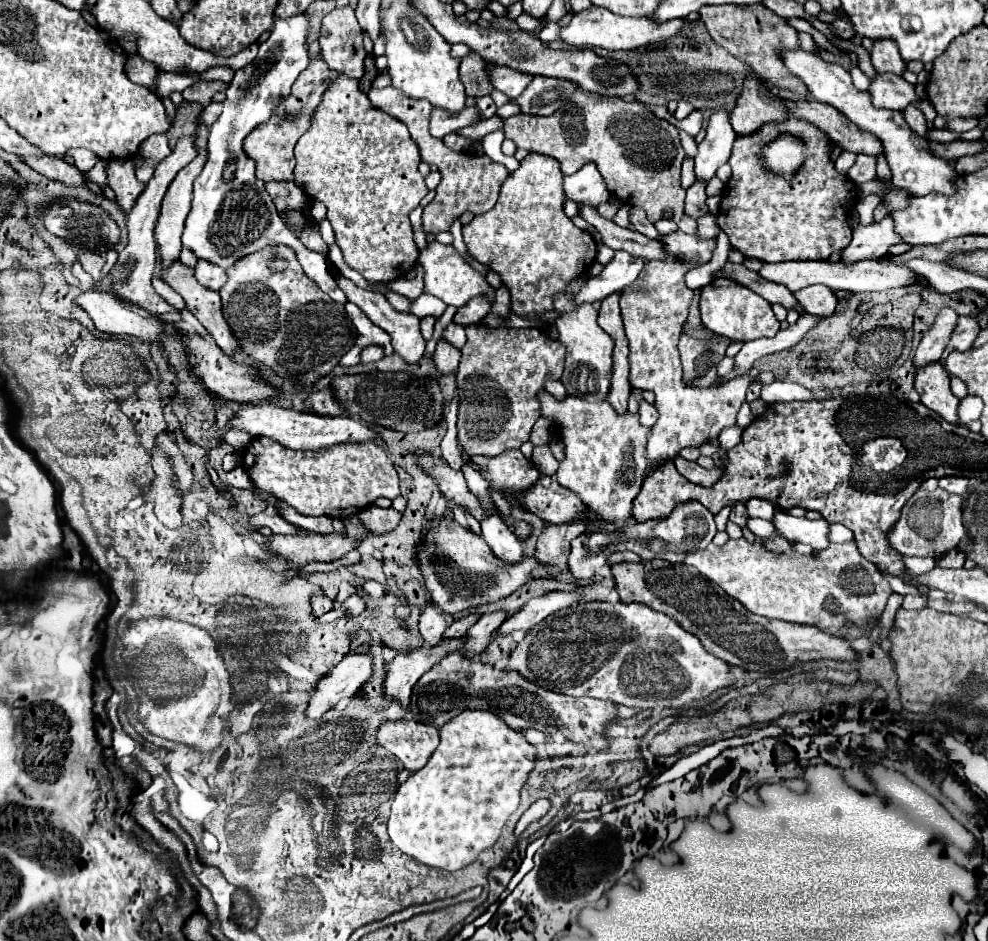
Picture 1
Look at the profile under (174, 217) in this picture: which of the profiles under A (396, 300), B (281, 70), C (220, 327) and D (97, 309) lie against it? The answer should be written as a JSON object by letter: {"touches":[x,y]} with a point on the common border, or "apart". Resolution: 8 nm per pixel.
{"A":"apart","B":{"touches":[192,187]},"C":{"touches":[162,258]},"D":"apart"}

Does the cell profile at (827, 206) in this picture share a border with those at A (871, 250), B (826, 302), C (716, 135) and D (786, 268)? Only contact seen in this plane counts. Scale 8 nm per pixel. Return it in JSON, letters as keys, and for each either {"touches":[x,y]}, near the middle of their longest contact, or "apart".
{"A":{"touches":[849,242]},"B":"apart","C":{"touches":[732,148]},"D":{"touches":[796,260]}}

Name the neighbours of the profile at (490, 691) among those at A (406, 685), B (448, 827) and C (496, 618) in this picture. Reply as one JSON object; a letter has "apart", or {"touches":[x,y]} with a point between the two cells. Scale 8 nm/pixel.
{"A":{"touches":[427,671]},"B":{"touches":[486,710]},"C":{"touches":[469,656]}}

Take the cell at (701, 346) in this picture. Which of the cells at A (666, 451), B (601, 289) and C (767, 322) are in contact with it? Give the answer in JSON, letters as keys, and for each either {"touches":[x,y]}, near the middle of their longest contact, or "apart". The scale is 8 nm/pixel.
{"A":{"touches":[682,367]},"B":"apart","C":{"touches":[724,336]}}

